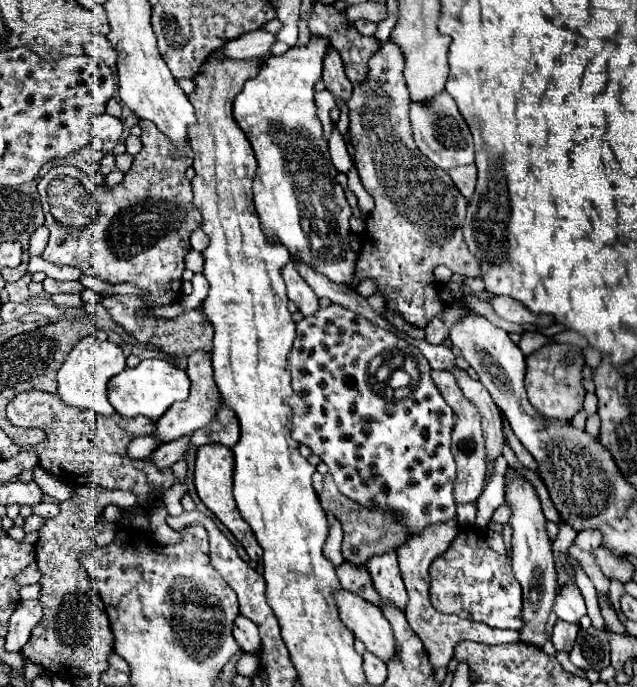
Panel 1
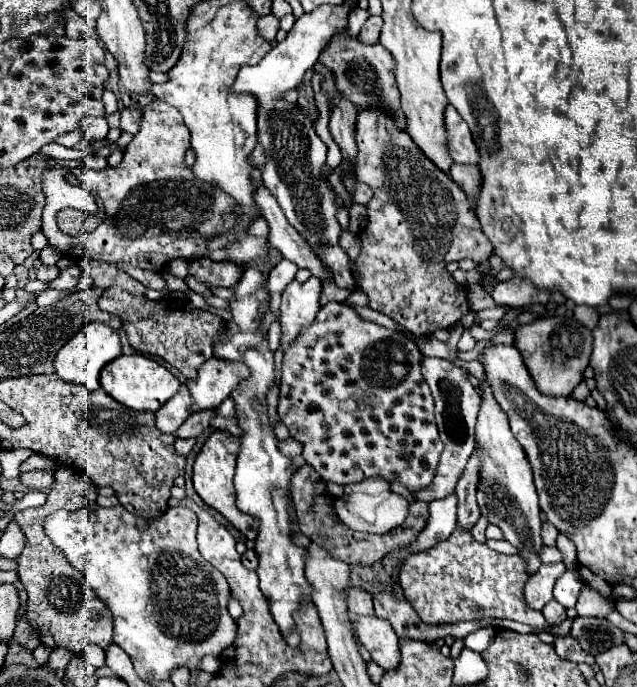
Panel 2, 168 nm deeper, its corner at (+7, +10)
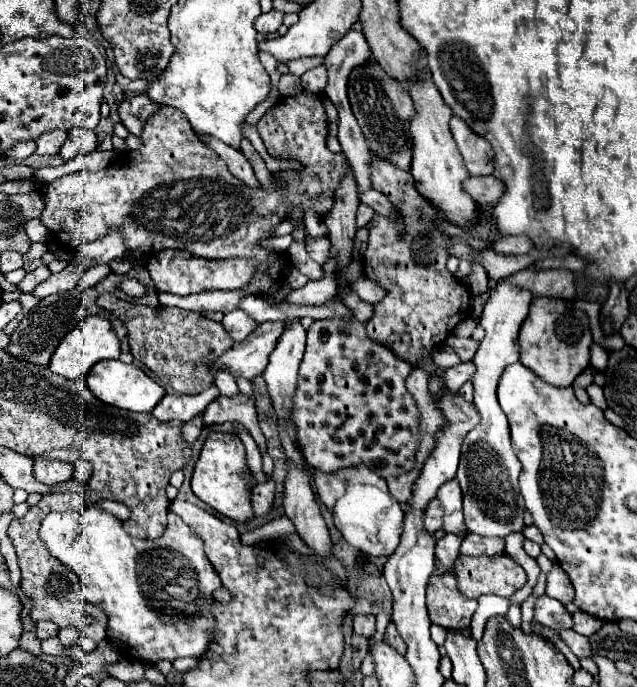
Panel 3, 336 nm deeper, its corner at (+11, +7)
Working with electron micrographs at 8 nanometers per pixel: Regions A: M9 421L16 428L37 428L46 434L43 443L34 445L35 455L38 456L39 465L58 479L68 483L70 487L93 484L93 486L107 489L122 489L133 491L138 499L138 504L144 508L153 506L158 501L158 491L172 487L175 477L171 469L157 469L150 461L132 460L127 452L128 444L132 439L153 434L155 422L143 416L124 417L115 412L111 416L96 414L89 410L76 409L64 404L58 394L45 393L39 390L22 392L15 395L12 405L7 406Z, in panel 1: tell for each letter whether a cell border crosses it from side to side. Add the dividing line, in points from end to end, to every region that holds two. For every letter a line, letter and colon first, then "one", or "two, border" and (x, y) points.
A: one

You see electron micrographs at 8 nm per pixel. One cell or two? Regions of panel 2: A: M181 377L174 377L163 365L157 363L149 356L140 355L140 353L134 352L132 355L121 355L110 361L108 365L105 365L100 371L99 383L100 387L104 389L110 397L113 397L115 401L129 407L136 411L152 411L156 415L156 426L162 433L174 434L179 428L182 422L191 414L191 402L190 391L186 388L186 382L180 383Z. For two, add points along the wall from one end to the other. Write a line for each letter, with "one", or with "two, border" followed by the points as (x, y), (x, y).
A: two, border (182, 384), (176, 393), (154, 412)

